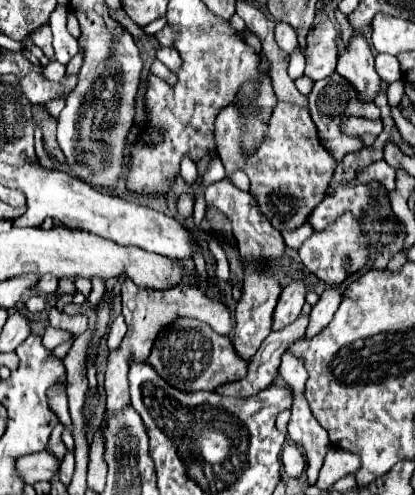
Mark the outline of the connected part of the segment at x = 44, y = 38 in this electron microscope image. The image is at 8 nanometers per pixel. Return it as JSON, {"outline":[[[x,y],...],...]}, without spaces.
{"outline":[[[46,24],[44,28],[38,28],[34,34],[32,34],[32,40],[38,48],[42,48],[42,52],[52,58],[54,52],[52,52],[52,32],[50,32],[50,26]]]}

